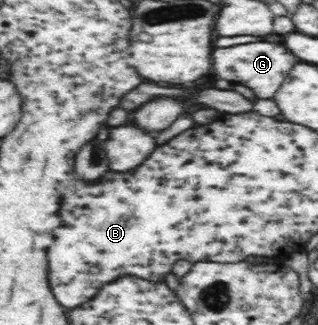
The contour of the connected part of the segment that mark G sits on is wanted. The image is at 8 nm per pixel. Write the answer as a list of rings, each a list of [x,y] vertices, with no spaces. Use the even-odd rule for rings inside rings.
[[[266,40],[232,45],[223,49],[217,47],[213,51],[213,67],[215,67],[215,73],[221,79],[243,83],[243,85],[251,87],[257,97],[273,97],[275,91],[285,81],[287,73],[299,61],[299,57],[292,51],[289,51],[284,45]]]

